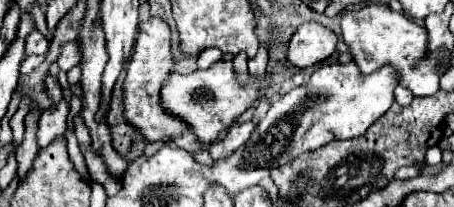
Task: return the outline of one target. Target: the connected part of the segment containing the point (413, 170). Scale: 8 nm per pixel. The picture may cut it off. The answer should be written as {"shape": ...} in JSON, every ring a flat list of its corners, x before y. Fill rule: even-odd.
{"shape":[[423,162,422,164,415,164,414,166,404,166,395,173,394,179,402,181,412,179,418,176,422,168,425,168,426,166,426,162]]}

